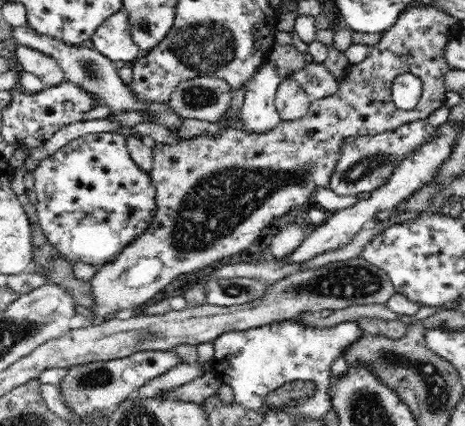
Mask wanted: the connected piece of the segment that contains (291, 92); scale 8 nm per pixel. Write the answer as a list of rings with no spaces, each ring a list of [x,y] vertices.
[[[282,79],[276,90],[275,107],[285,121],[299,120],[308,114],[313,98],[293,79]]]

